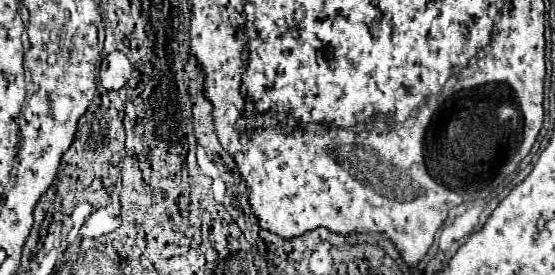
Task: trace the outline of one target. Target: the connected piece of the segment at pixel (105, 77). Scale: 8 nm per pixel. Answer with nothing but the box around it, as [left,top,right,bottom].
[99,51,133,89]

